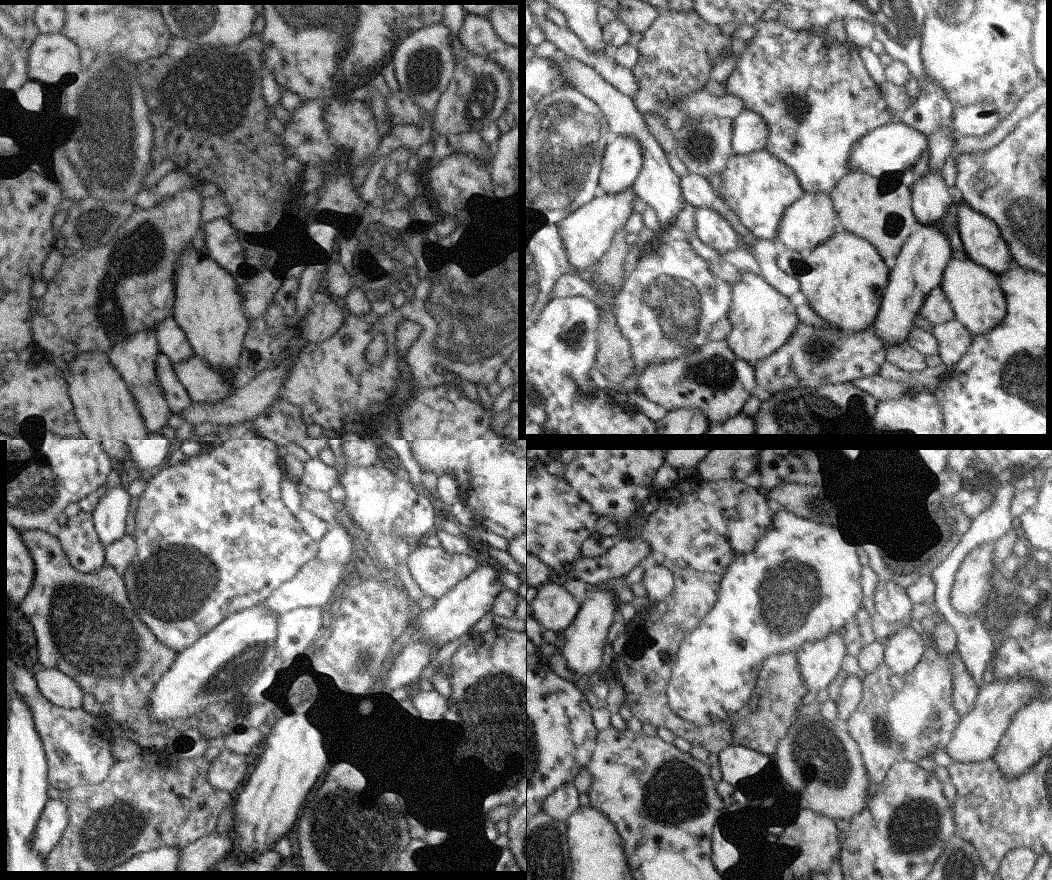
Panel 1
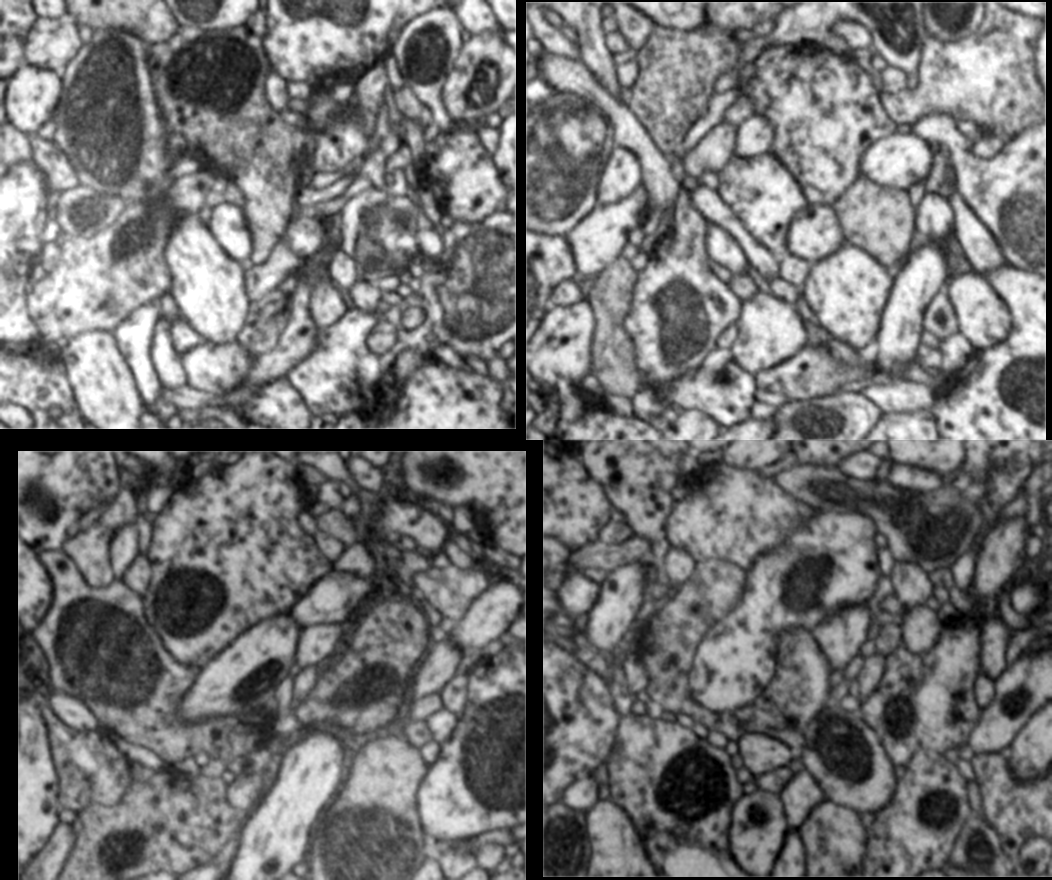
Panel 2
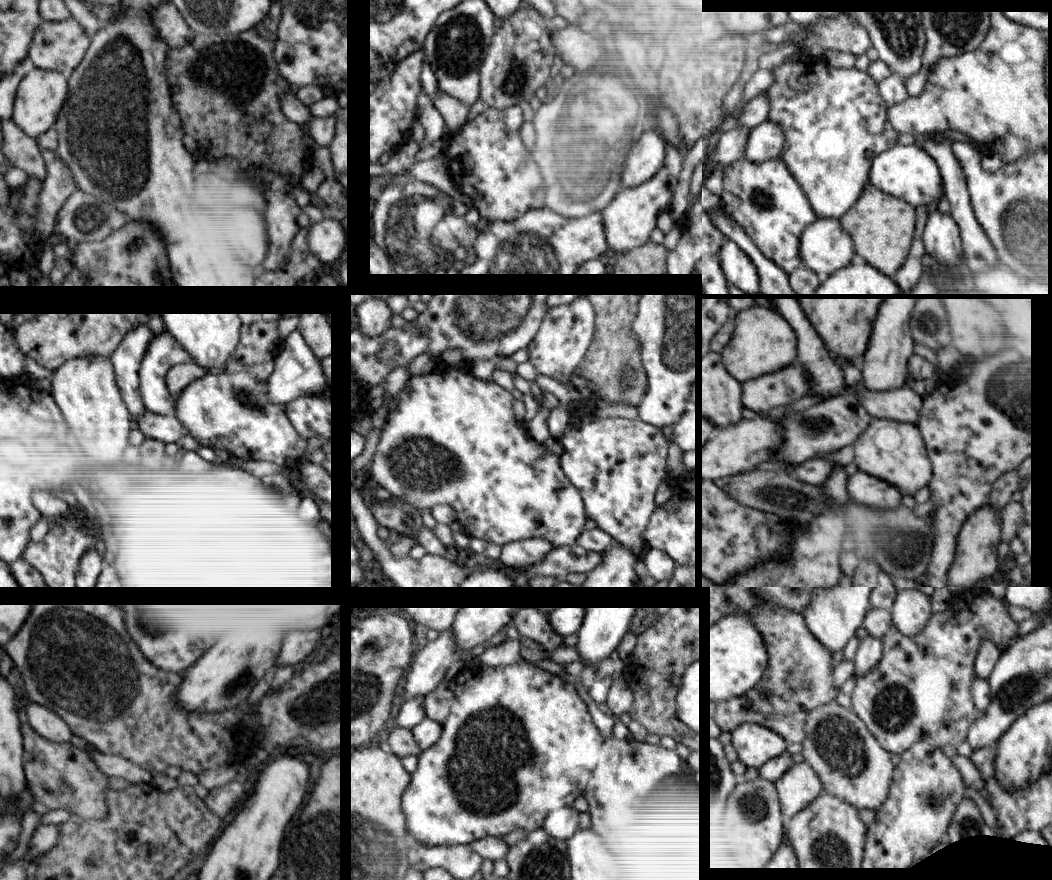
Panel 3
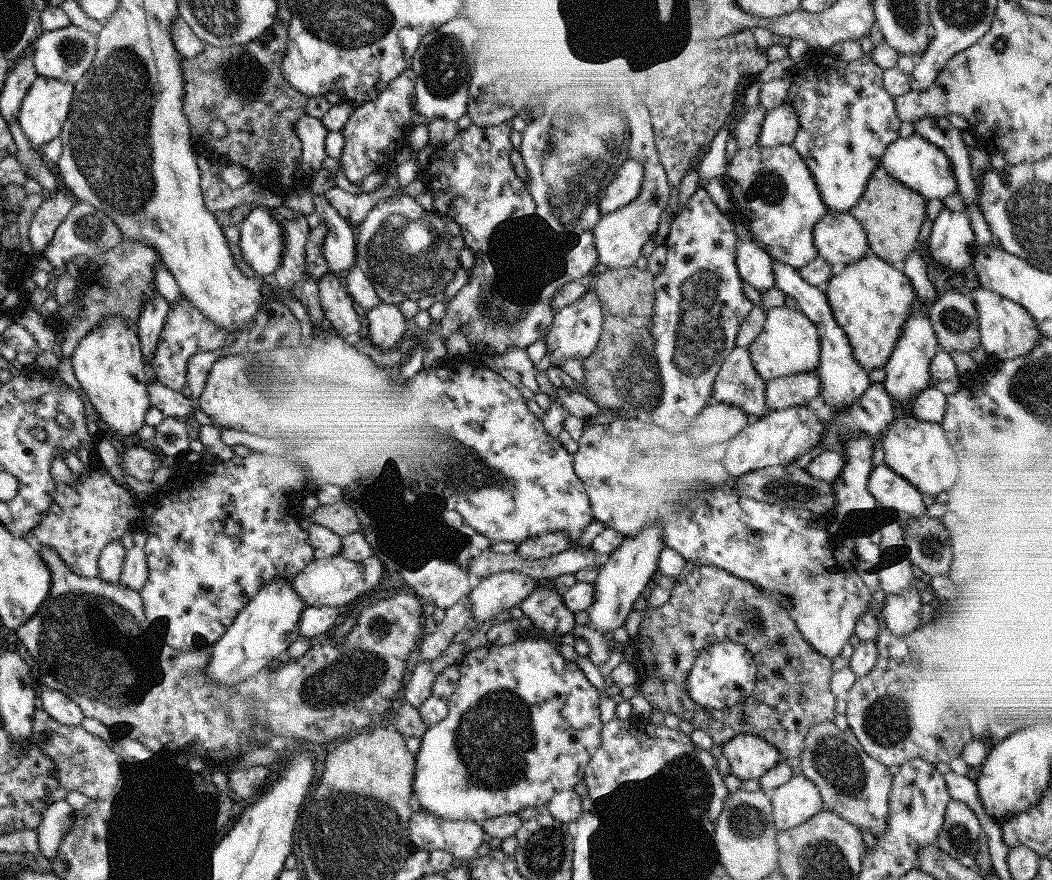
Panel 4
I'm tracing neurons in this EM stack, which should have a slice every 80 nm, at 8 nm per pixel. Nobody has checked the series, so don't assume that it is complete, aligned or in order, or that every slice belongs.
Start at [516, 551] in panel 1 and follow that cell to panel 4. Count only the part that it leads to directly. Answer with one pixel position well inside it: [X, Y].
[547, 545]

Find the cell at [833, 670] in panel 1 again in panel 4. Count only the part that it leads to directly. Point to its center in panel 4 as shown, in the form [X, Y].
[785, 551]

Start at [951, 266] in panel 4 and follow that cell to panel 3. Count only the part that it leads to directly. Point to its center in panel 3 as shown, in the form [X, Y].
[942, 240]

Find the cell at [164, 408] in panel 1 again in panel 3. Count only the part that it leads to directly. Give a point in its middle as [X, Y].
[127, 359]

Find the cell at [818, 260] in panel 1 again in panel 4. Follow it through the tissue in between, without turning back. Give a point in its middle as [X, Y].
[871, 301]

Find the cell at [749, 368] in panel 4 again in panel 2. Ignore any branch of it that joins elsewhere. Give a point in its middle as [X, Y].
[720, 388]

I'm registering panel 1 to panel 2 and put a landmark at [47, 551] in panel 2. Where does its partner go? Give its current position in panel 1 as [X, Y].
[36, 532]

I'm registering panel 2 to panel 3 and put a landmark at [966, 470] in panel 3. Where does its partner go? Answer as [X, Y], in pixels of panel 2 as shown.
[1004, 462]

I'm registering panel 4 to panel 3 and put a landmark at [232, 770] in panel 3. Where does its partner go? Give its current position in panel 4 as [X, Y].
[243, 752]

